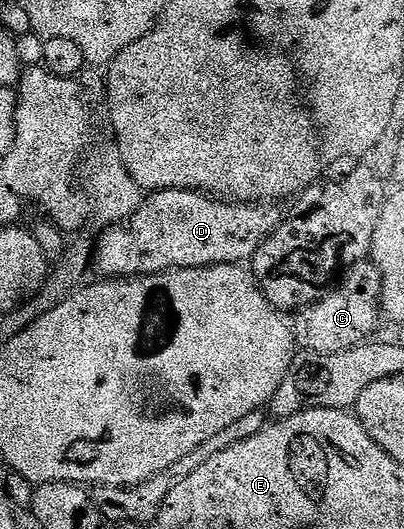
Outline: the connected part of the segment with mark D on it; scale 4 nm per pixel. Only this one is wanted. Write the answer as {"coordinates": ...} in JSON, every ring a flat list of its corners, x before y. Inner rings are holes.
{"coordinates":[[190,189,151,192,128,223,101,230,92,261,106,279,151,277,173,269,207,269,210,265,242,265,276,231,284,219,274,203,239,203,215,199]]}

